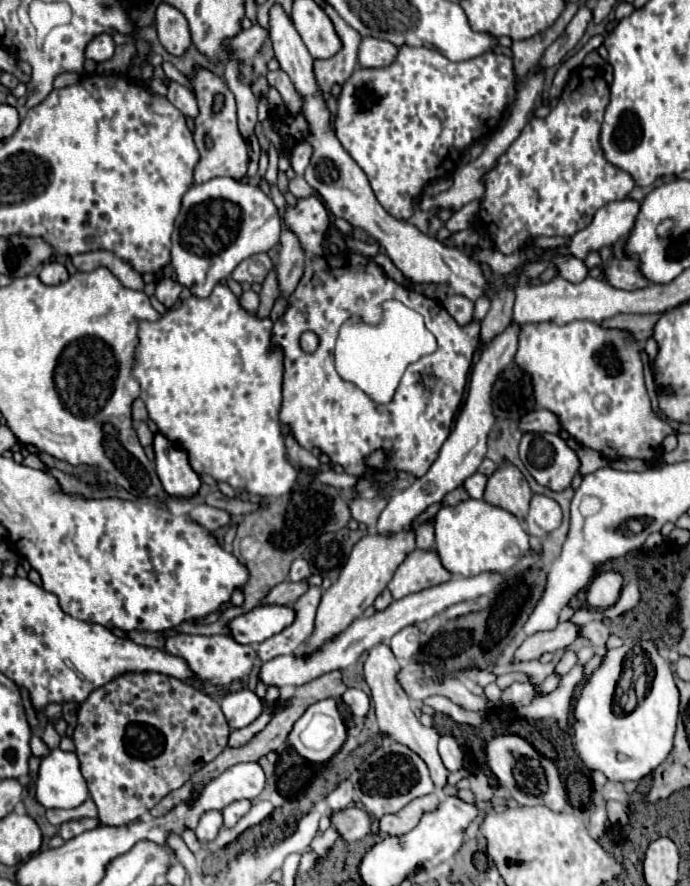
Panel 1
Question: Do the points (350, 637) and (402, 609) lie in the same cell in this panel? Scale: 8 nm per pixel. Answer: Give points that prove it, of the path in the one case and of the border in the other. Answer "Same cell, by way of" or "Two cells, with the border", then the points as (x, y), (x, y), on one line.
Same cell, by way of (376, 622)

